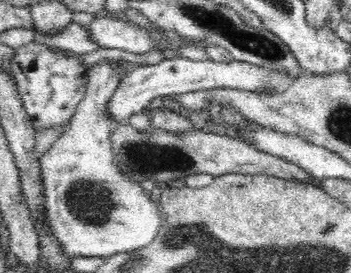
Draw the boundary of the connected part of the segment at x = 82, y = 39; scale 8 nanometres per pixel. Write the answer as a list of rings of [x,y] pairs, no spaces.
[[[71,21],[65,29],[61,29],[59,33],[39,33],[36,31],[37,25],[33,25],[35,39],[47,46],[59,47],[63,50],[72,51],[78,55],[87,55],[87,53],[95,53],[97,49],[101,49],[101,45],[95,43],[89,34],[87,26],[79,26]]]

